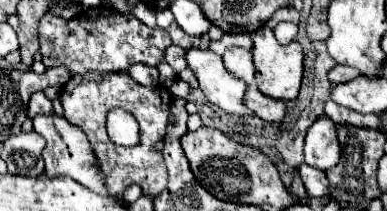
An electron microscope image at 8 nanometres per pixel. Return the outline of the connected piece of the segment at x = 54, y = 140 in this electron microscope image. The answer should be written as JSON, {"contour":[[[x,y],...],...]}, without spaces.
{"contour":[[[49,113],[49,115],[37,115],[33,119],[33,131],[43,135],[47,145],[45,145],[45,151],[43,151],[43,159],[45,159],[45,173],[47,175],[67,175],[71,179],[75,179],[77,183],[85,185],[87,189],[91,191],[99,191],[101,195],[107,195],[107,189],[103,185],[103,175],[97,167],[97,161],[95,161],[95,155],[93,155],[93,149],[89,145],[89,141],[85,139],[85,133],[69,123],[63,115],[57,115],[57,113]]]}

